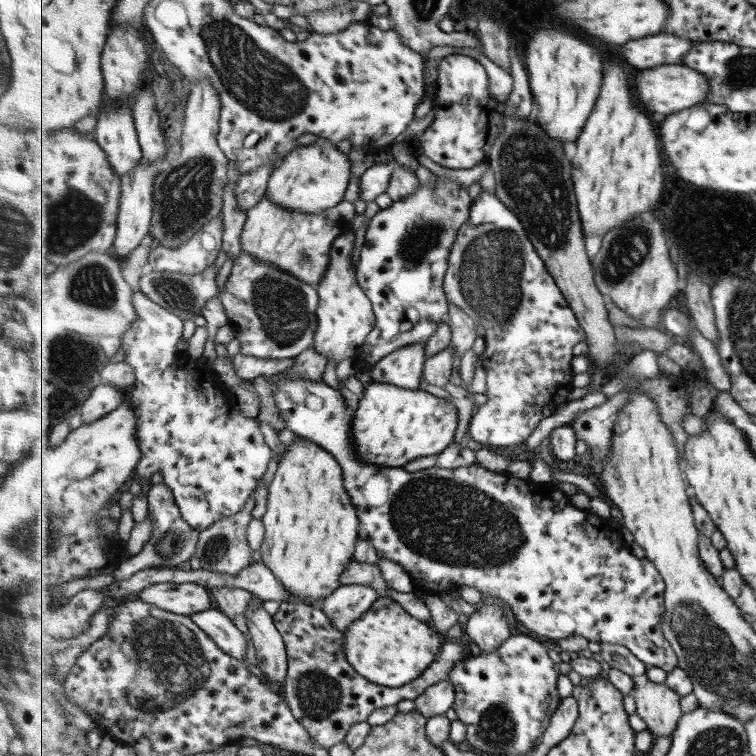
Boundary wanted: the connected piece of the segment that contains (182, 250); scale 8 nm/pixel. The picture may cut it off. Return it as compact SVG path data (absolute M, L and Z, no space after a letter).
M222 216L212 220L191 240L179 248L159 245L148 257L148 269L155 272L183 272L201 274L213 267L224 243Z

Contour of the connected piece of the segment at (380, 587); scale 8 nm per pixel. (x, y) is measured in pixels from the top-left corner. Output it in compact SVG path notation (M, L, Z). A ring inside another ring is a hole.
M354 558L348 570L341 576L342 585L369 584L371 588L379 593L379 597L387 597L389 589L393 589L385 578L379 565L369 562L359 562Z

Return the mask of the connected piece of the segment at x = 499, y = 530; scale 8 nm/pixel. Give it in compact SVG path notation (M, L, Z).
M284 377L284 380L268 381L270 390L272 391L275 405L279 410L285 422L285 428L293 431L298 436L307 438L315 443L322 445L331 454L342 463L342 469L346 481L346 489L351 495L354 504L358 507L358 515L360 518L359 531L360 538L370 540L378 550L380 558L388 558L394 560L397 564L404 566L406 571L411 575L413 584L416 589L421 589L425 593L441 597L443 593L449 591L459 591L463 586L473 586L483 593L485 600L503 602L510 610L512 616L524 625L529 631L535 633L538 638L547 637L550 644L554 644L558 640L571 638L571 636L579 635L588 641L595 641L598 644L611 643L613 645L623 645L629 648L635 657L639 658L648 667L657 667L665 670L668 674L673 669L680 667L679 658L675 653L675 649L667 640L666 634L663 632L661 624L661 616L666 614L666 581L662 577L659 569L645 556L638 559L631 553L629 542L623 538L621 529L615 524L610 523L610 519L595 515L585 509L575 507L569 501L569 496L563 491L557 490L551 483L535 483L529 478L521 479L513 477L506 473L497 474L477 463L473 466L461 466L455 469L441 468L437 464L427 469L414 471L409 473L402 467L391 468L390 466L378 466L377 464L368 464L362 460L362 456L358 455L358 445L354 442L353 418L347 412L347 404L343 394L338 390L328 386L322 380L292 380L290 377Z

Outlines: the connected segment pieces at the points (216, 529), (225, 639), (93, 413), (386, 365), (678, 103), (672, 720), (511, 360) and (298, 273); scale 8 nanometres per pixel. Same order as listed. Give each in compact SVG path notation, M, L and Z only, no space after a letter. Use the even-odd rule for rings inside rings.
M255 488L255 492L253 492L253 496L249 499L249 502L246 504L246 507L244 508L243 511L238 512L237 515L233 516L227 516L225 518L222 518L221 520L218 520L217 523L211 525L207 530L204 530L203 532L200 532L200 541L198 542L198 547L197 547L197 552L196 552L196 558L200 561L200 566L207 570L208 572L214 571L214 572L223 572L224 574L239 574L242 570L245 570L245 568L249 567L251 564L251 556L253 556L253 551L254 549L251 548L250 541L248 539L248 528L250 527L250 522L253 519L253 510L256 505L256 500L255 500L255 494L257 492L257 488Z
M215 608L193 614L191 620L199 626L199 629L210 634L210 637L225 653L229 653L238 660L246 660L247 636L231 622L227 614Z
M102 382L87 399L81 408L81 416L86 423L91 424L96 420L107 417L111 412L124 403L123 394L117 387Z
M426 343L410 344L375 364L371 369L371 381L389 382L401 388L419 388L427 359Z
M686 64L659 66L659 68L650 68L649 70L639 70L639 74L635 76L635 88L639 100L642 100L644 107L649 108L651 112L673 114L673 112L679 112L679 110L685 110L685 108L705 102L710 95L710 80Z
M648 679L645 685L636 685L630 694L635 698L638 711L647 730L659 737L672 736L685 713L682 696L666 683L657 684Z
M481 191L472 206L469 224L464 224L459 231L459 244L455 244L449 263L445 278L448 300L485 328L488 344L483 354L487 401L472 416L468 428L470 436L484 446L499 451L504 446L524 443L537 430L541 420L555 416L559 407L577 394L571 369L573 348L579 342L587 343L589 336L562 288L559 288L558 281L535 249L522 219L497 193Z
M269 196L249 210L241 235L242 250L247 250L255 259L275 265L277 269L294 274L297 278L317 286L331 264L331 248L334 240L351 231L355 204L347 200L333 208L311 214L300 210L289 210L275 204Z

